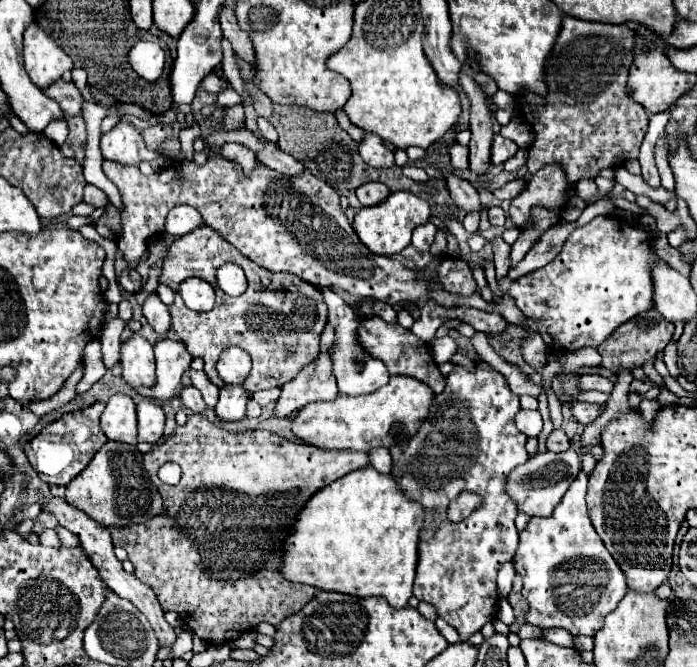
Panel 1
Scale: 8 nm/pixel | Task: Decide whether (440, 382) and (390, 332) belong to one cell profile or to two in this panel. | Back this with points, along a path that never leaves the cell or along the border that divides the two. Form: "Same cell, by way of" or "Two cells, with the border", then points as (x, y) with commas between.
Same cell, by way of (414, 355)

